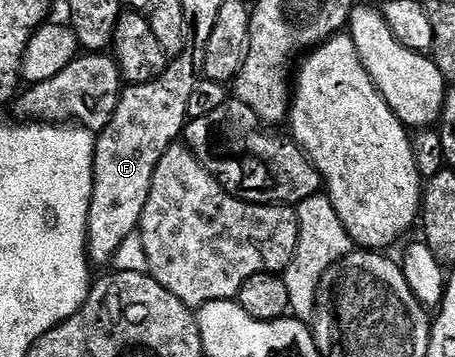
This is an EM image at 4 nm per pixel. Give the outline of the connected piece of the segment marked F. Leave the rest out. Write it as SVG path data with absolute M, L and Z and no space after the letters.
M185 52L169 61L160 78L137 86L128 84L121 89L114 120L99 131L96 140L92 203L88 213L89 263L107 267L118 248L122 248L122 240L137 233L146 196L150 196L154 168L158 168L158 160L183 135L189 121L190 95L203 72L203 55Z

